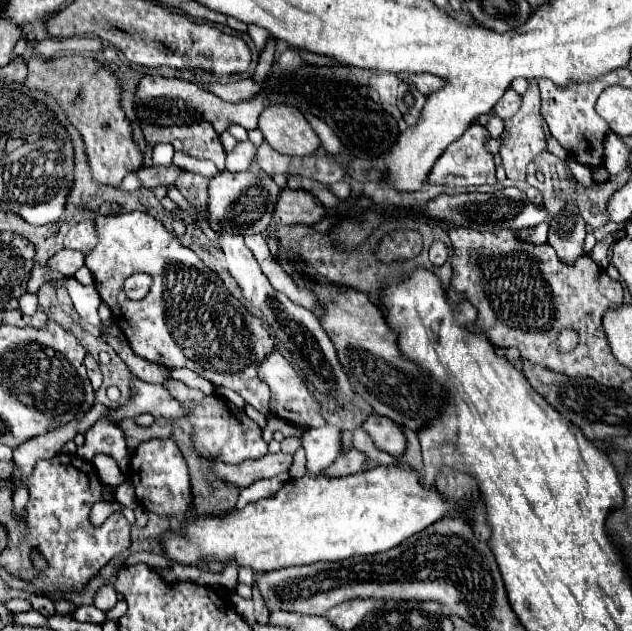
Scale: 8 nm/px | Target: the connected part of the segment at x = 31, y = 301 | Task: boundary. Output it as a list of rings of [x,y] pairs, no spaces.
[[[25,293],[19,299],[19,309],[27,315],[33,315],[37,309],[37,293]]]

